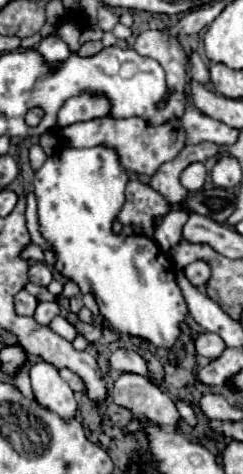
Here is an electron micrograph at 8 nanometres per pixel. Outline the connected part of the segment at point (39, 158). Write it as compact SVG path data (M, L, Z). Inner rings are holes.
M39 144L29 148L29 160L31 160L31 168L33 170L39 170L43 166L43 162L47 160L47 156L45 156L45 152L43 152L43 148Z

